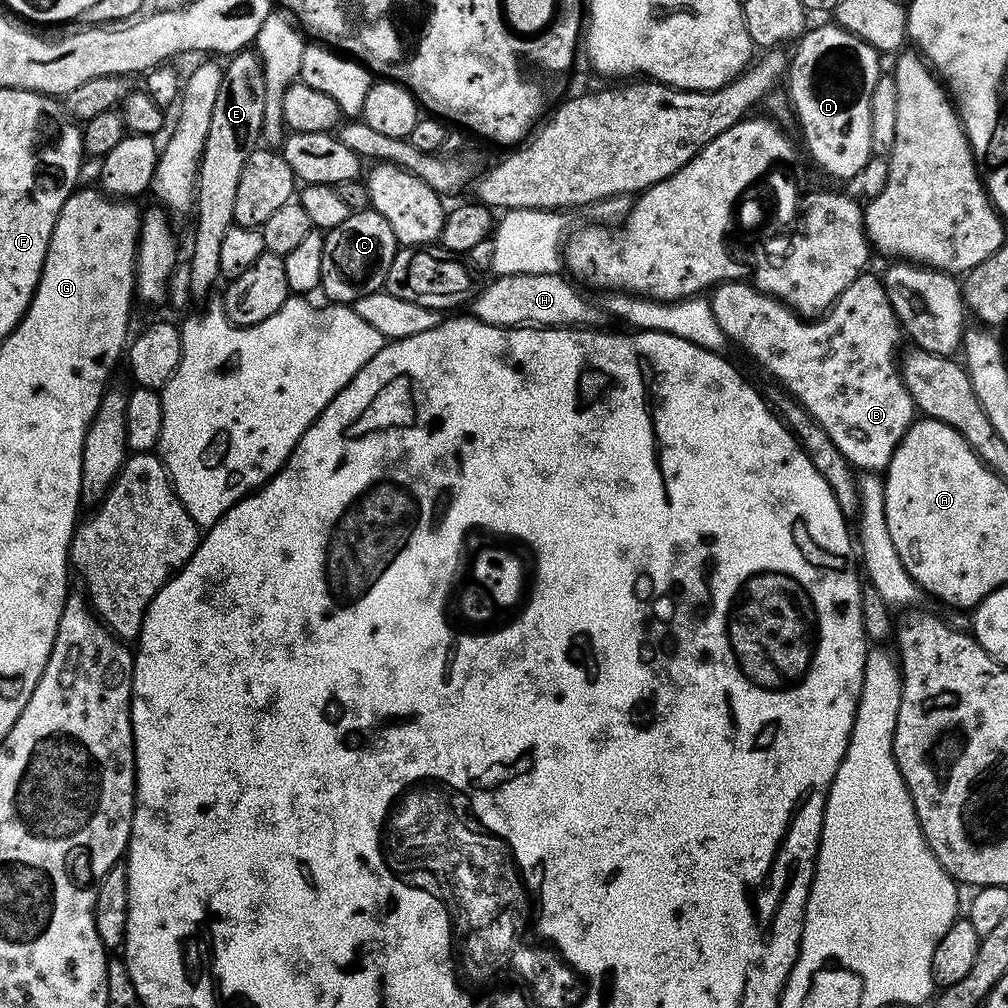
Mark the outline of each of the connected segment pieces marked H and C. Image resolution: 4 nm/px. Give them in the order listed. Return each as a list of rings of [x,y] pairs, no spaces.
[[[555,272],[496,276],[472,297],[471,315],[477,320],[499,328],[575,328],[599,325],[599,306],[591,304],[575,288],[577,285],[571,279],[563,280],[562,277],[563,275]]]
[[[371,210],[349,211],[346,222],[327,229],[322,250],[322,278],[320,288],[328,295],[329,301],[345,306],[355,305],[358,298],[374,294],[383,289],[386,274],[390,274],[390,262],[398,245],[390,222],[382,214]]]

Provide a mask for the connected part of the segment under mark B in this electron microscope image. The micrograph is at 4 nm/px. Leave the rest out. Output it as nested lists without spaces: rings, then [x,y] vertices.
[[[871,274],[858,277],[854,282],[850,282],[850,286],[846,286],[846,290],[842,290],[842,294],[832,303],[831,308],[827,312],[823,313],[819,318],[812,318],[816,320],[803,320],[805,317],[801,313],[795,312],[794,309],[777,300],[775,296],[767,296],[767,294],[760,291],[759,288],[753,286],[751,283],[748,283],[749,285],[744,283],[740,280],[730,280],[717,284],[715,288],[711,289],[710,299],[712,309],[714,310],[714,318],[718,318],[718,326],[722,326],[725,337],[729,341],[737,340],[776,379],[773,381],[783,388],[789,396],[793,396],[820,423],[822,430],[826,430],[826,434],[830,434],[834,446],[838,446],[838,450],[842,450],[842,454],[852,463],[854,469],[863,470],[868,474],[883,473],[888,467],[894,450],[899,446],[900,439],[904,437],[906,430],[918,416],[917,406],[900,377],[898,353],[901,351],[900,340],[902,341],[902,329],[900,327],[900,320],[894,312],[894,306],[890,306],[890,298],[884,289],[883,279],[879,275],[871,276]]]

